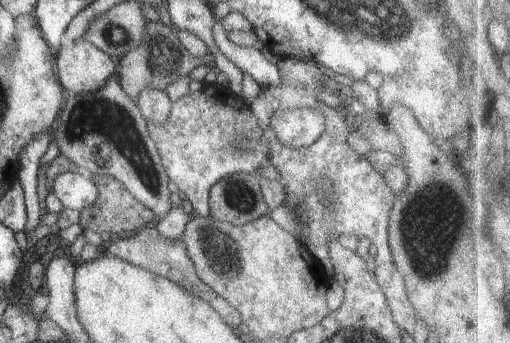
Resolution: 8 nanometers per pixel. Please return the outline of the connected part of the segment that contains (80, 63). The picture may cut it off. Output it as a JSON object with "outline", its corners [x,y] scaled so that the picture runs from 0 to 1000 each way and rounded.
{"outline":[[[169,114],[108,155],[108,207],[131,274],[192,262],[227,216],[231,181]]]}

